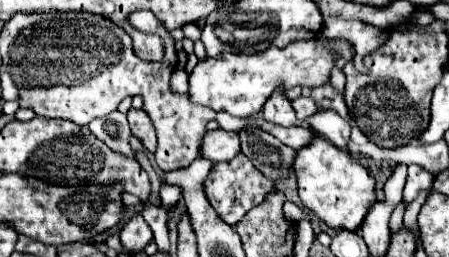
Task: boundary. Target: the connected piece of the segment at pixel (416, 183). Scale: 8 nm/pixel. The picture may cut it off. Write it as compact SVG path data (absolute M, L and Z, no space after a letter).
M408 166L408 182L404 188L404 206L410 206L410 202L422 190L432 190L432 174L420 166Z

